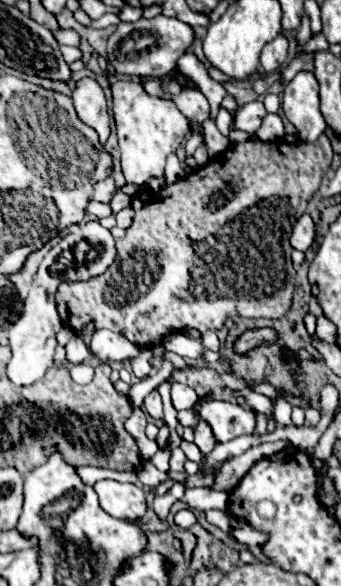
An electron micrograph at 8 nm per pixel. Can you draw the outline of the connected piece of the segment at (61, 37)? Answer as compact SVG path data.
M56 29L56 31L52 31L54 33L54 37L56 37L56 41L58 43L62 43L62 45L72 45L72 47L78 47L78 41L80 41L80 37L78 37L78 33L76 31L72 31L72 29Z

